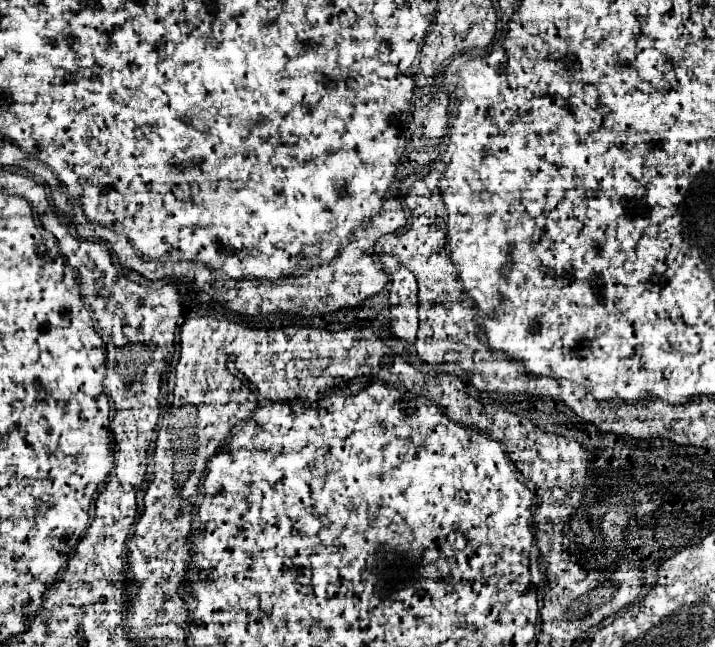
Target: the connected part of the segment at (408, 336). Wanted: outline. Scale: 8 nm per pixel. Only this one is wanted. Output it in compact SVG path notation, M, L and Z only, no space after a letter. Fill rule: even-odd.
M383 255L380 261L391 274L390 330L401 340L415 342L417 334L417 280L405 266L396 267L398 260L391 255Z

